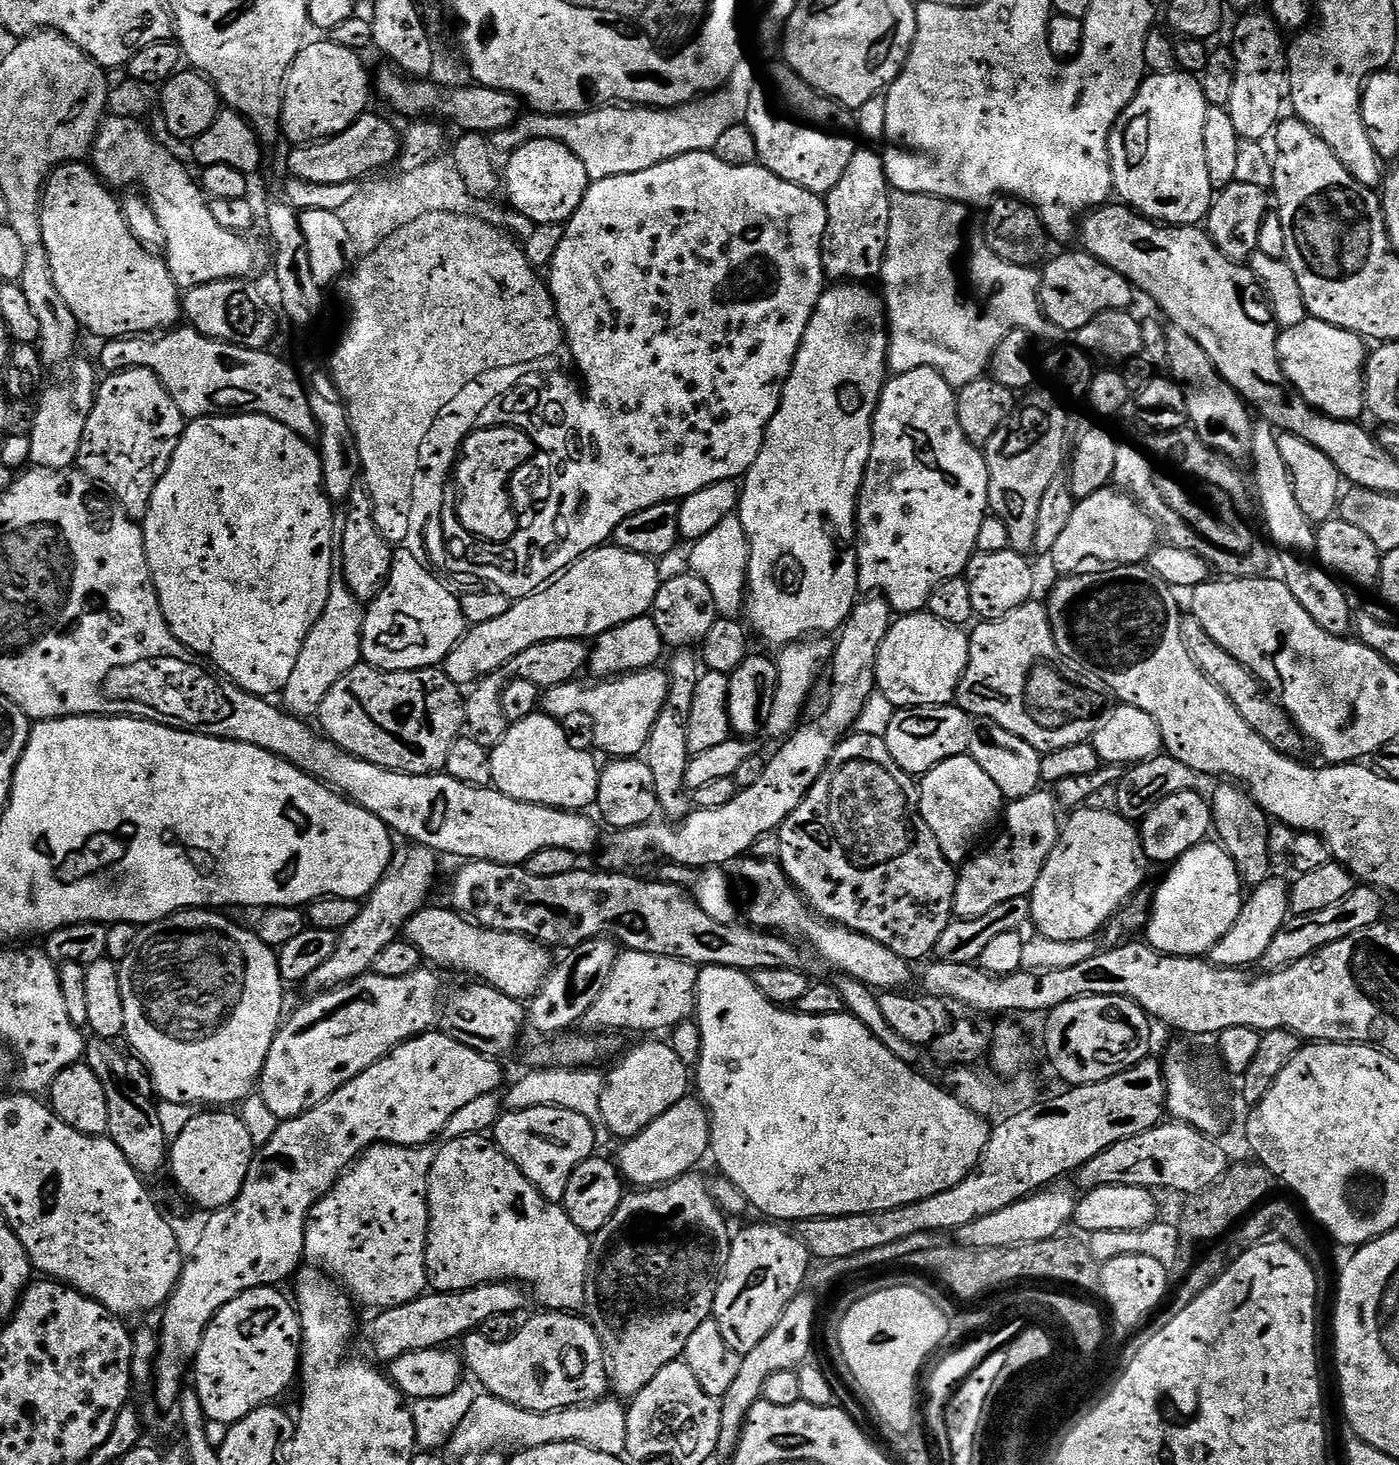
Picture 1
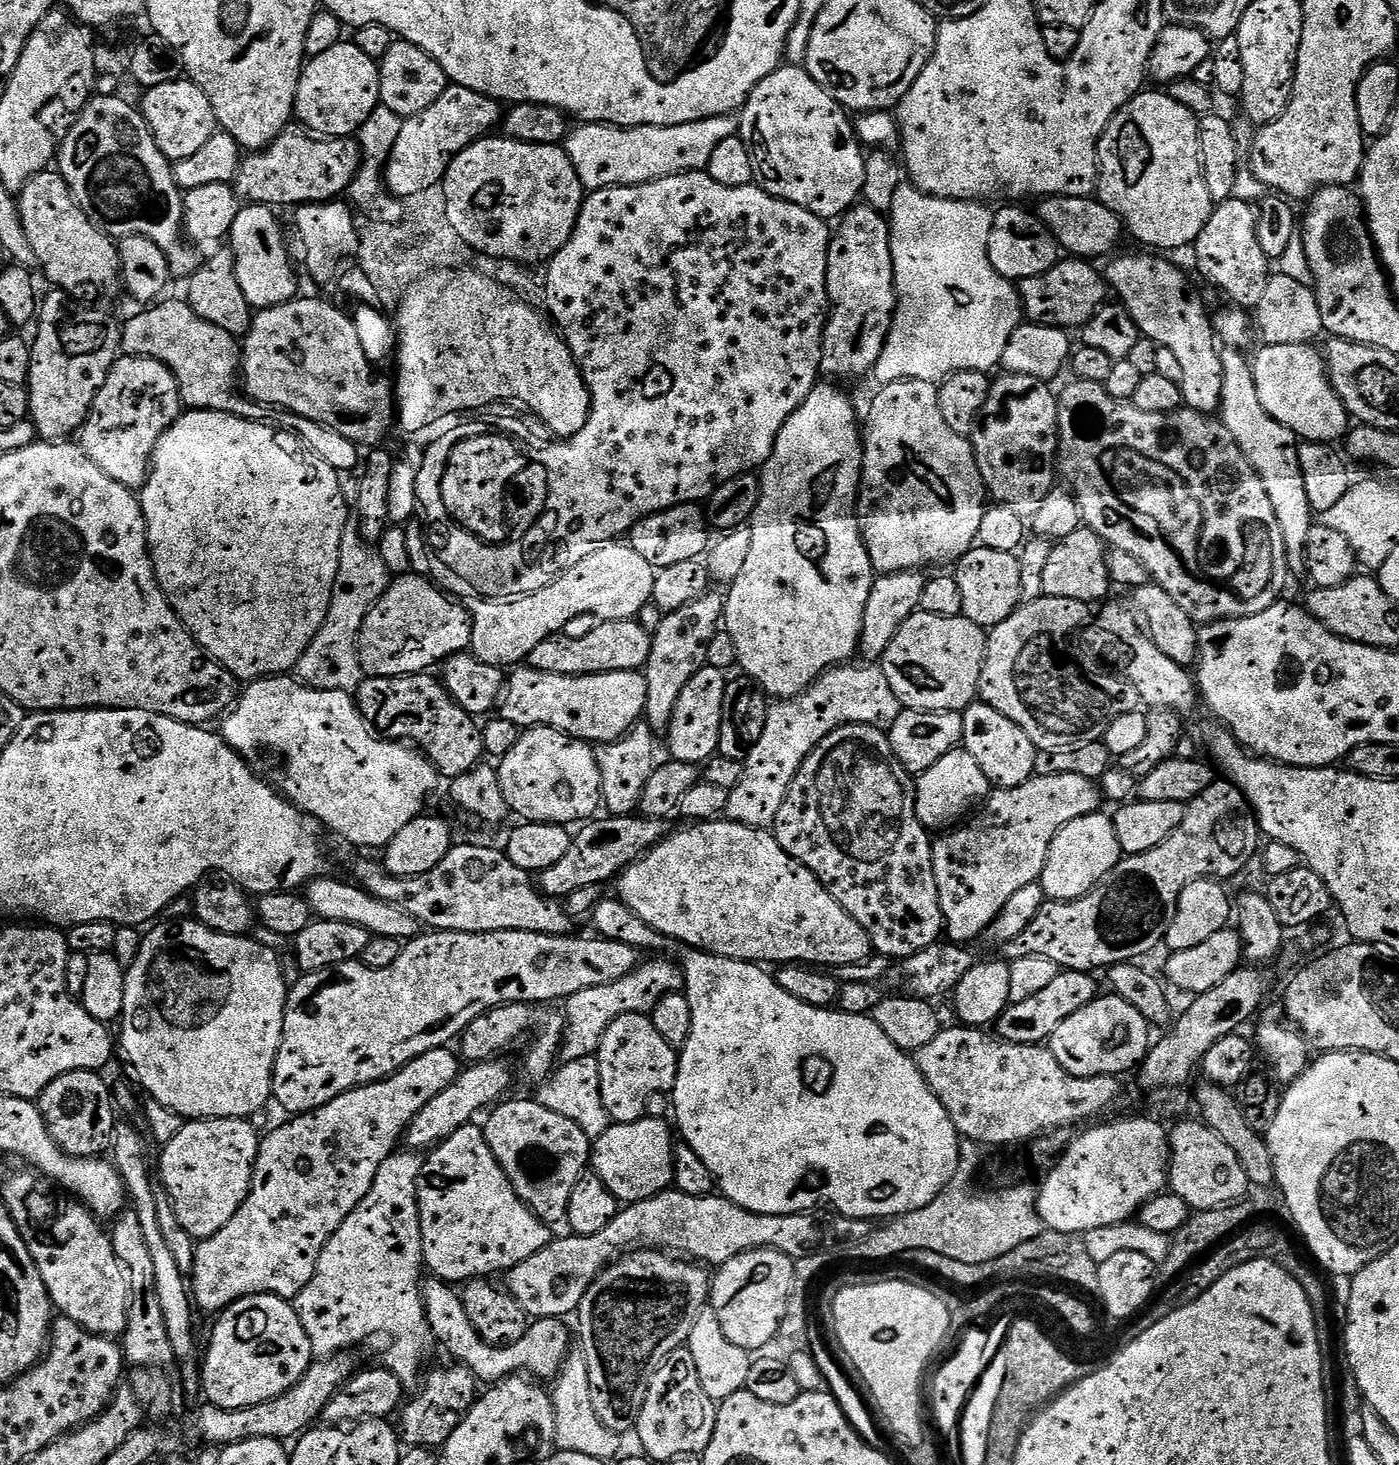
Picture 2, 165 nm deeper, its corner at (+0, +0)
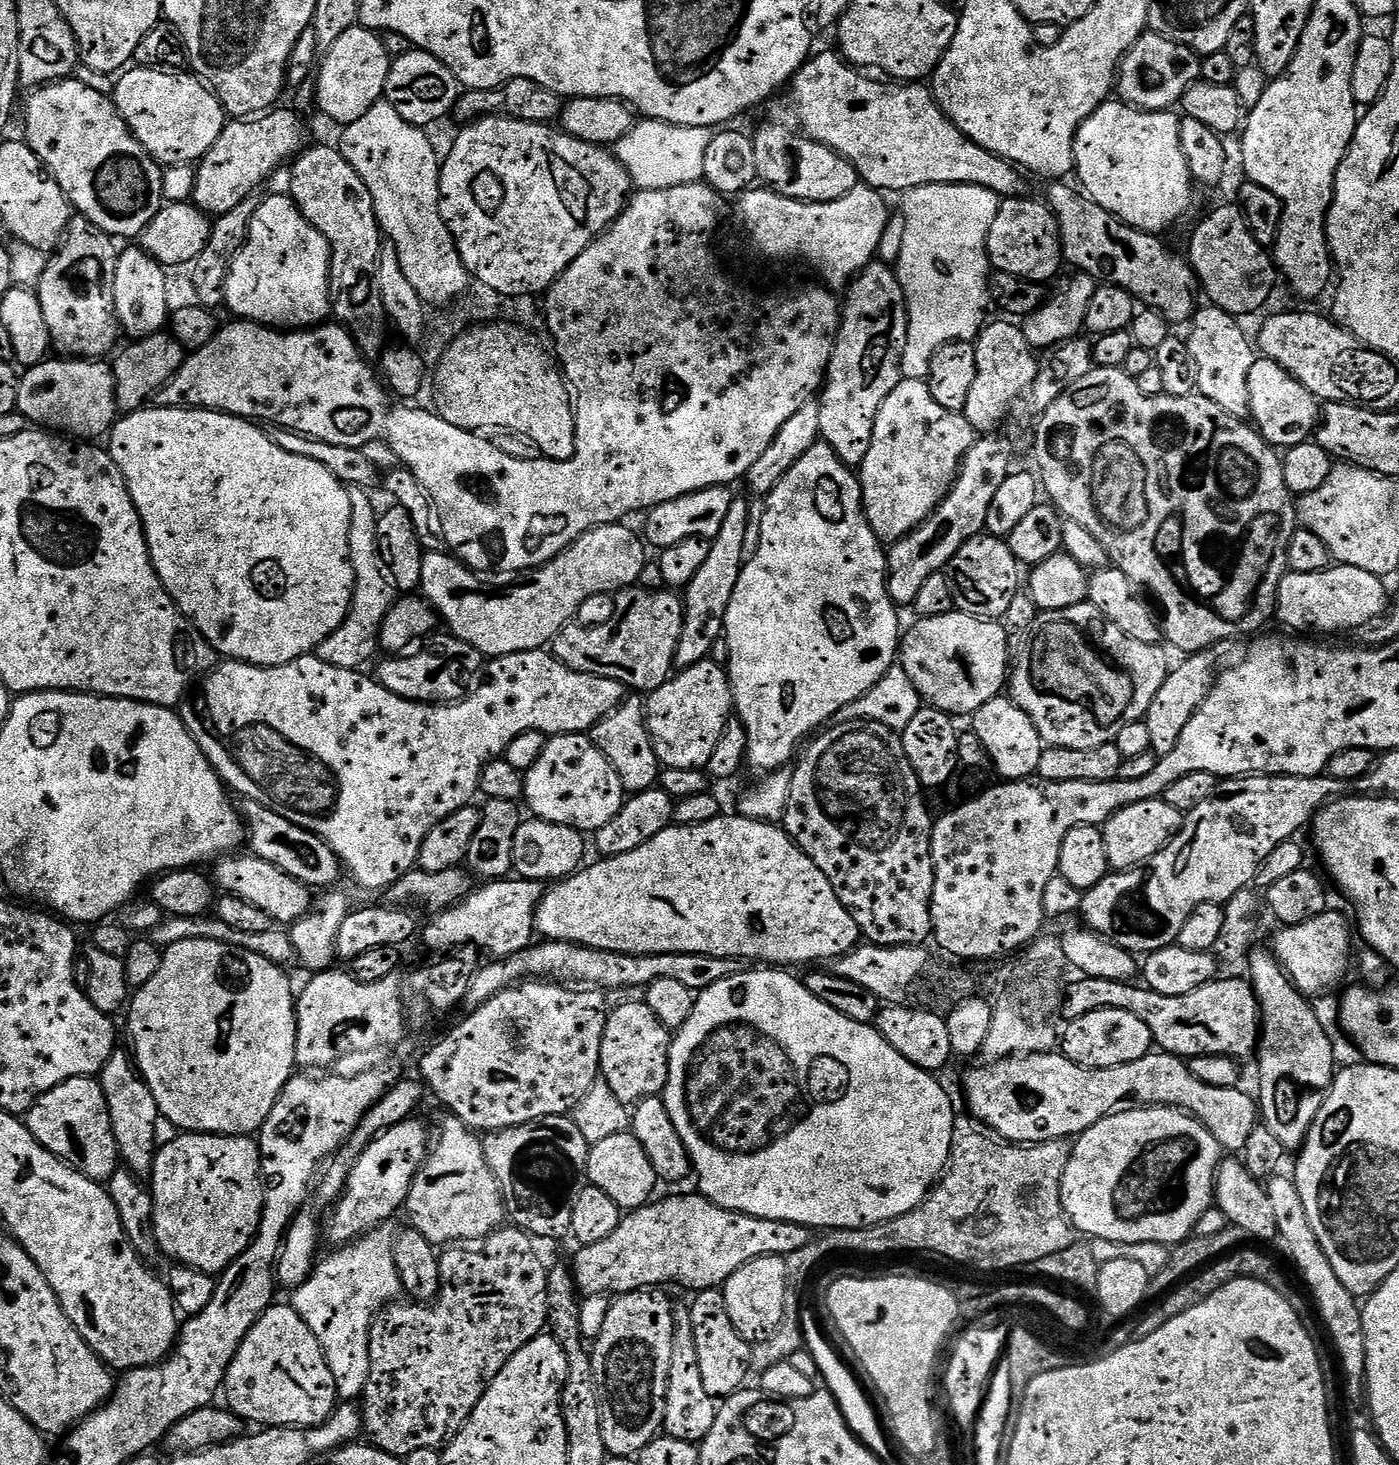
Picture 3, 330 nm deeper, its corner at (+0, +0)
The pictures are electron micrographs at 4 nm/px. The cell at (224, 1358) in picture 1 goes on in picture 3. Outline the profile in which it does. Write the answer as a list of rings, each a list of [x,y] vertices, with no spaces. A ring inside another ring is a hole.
[[[273,1303],[260,1315],[258,1322],[246,1334],[234,1362],[230,1362],[230,1370],[224,1377],[223,1391],[228,1392],[227,1407],[235,1412],[241,1420],[251,1422],[256,1426],[271,1426],[274,1428],[313,1428],[334,1411],[338,1403],[334,1374],[330,1374],[330,1366],[324,1357],[318,1338],[310,1330],[310,1326],[296,1313],[295,1308],[287,1303]]]

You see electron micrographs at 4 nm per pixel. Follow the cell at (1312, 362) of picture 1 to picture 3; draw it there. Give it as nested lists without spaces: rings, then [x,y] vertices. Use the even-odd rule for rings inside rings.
[[[1258,358],[1250,370],[1250,420],[1267,444],[1277,450],[1287,450],[1309,443],[1320,423],[1321,401],[1302,382],[1282,370],[1278,362]]]

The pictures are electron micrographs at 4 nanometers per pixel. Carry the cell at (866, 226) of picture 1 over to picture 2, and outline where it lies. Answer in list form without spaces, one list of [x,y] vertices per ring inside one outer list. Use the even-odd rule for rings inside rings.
[[[857,202],[839,217],[838,223],[835,225],[834,231],[831,233],[828,242],[828,265],[826,266],[826,286],[828,287],[828,318],[824,321],[824,349],[822,350],[822,362],[820,363],[821,373],[830,375],[832,378],[839,378],[841,381],[852,380],[855,376],[864,376],[875,369],[878,358],[882,354],[882,346],[888,337],[888,331],[892,328],[892,319],[896,313],[896,279],[894,278],[894,262],[892,261],[892,230],[890,220],[885,213],[874,209],[865,202]]]

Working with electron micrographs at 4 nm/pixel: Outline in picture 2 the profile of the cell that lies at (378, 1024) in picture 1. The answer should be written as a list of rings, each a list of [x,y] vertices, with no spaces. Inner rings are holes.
[[[432,930],[427,934],[417,936],[414,940],[407,941],[400,949],[398,962],[394,962],[394,966],[389,968],[374,970],[367,968],[363,962],[349,962],[340,964],[326,972],[309,972],[301,975],[299,977],[301,980],[297,984],[291,985],[288,993],[288,1005],[284,1007],[284,1033],[272,1075],[272,1100],[275,1103],[280,1103],[288,1111],[288,1114],[313,1112],[326,1106],[334,1098],[346,1094],[351,1088],[361,1088],[364,1084],[376,1084],[379,1080],[388,1079],[395,1072],[402,1071],[410,1062],[414,1062],[414,1058],[418,1058],[430,1050],[449,1047],[453,1041],[464,1035],[470,1022],[474,1022],[474,1018],[478,1018],[483,1012],[490,1011],[491,1008],[501,1008],[503,1004],[544,1006],[549,1003],[547,1000],[564,1002],[569,996],[578,994],[578,990],[590,990],[592,986],[606,986],[607,983],[618,982],[620,978],[626,978],[641,963],[641,953],[622,942],[610,942],[599,938],[583,940],[582,937],[576,935],[547,936],[546,934],[519,932],[518,930],[506,930],[505,932],[438,932]]]

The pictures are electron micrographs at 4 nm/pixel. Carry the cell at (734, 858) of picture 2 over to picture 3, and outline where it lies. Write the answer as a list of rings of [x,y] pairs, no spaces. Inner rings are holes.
[[[721,814],[718,818],[714,818],[710,822],[702,822],[698,826],[670,826],[666,830],[662,830],[662,834],[658,834],[654,838],[650,838],[650,842],[646,842],[642,846],[638,846],[638,850],[630,850],[630,854],[618,854],[617,856],[609,856],[607,858],[597,859],[597,864],[589,863],[587,866],[581,867],[579,872],[572,873],[571,876],[553,883],[551,887],[545,891],[540,904],[536,908],[536,932],[539,933],[545,941],[555,942],[561,940],[567,944],[579,944],[582,948],[597,948],[603,952],[621,952],[627,956],[661,956],[662,954],[710,954],[714,958],[726,958],[727,960],[742,960],[751,962],[751,960],[760,960],[764,966],[792,966],[788,964],[812,964],[808,966],[816,966],[819,960],[829,960],[835,962],[851,952],[853,948],[861,943],[862,937],[858,922],[854,922],[854,918],[846,910],[846,906],[842,906],[842,902],[838,898],[838,894],[834,894],[834,886],[830,886],[830,878],[826,878],[826,874],[822,874],[822,870],[818,870],[818,866],[814,866],[814,862],[809,858],[792,839],[788,837],[783,827],[777,826],[775,823],[764,823],[758,820],[749,820],[747,817],[733,814]]]

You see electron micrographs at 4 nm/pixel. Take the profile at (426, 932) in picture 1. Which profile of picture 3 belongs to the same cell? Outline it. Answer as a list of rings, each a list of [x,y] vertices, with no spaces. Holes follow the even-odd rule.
[[[228,854],[215,861],[214,884],[221,893],[242,898],[242,902],[250,902],[250,906],[258,906],[258,910],[270,914],[272,921],[280,926],[297,924],[311,910],[314,892],[307,884],[298,878],[290,878],[290,874],[278,870],[278,866],[270,866],[270,862],[262,858],[240,855]]]

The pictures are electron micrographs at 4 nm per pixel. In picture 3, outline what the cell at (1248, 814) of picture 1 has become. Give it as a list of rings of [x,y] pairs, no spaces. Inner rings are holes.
[[[1253,947],[1248,955],[1248,965],[1246,967],[1246,976],[1252,985],[1254,994],[1256,995],[1256,1002],[1260,1006],[1260,1017],[1262,1021],[1262,1035],[1258,1040],[1258,1053],[1260,1052],[1260,1096],[1258,1092],[1258,1112],[1262,1117],[1263,1127],[1270,1130],[1270,1134],[1274,1134],[1274,1138],[1278,1138],[1278,1142],[1282,1142],[1282,1146],[1286,1150],[1299,1150],[1304,1146],[1304,1140],[1308,1136],[1310,1126],[1316,1121],[1316,1115],[1320,1113],[1320,1108],[1324,1105],[1324,1099],[1328,1097],[1328,1092],[1332,1088],[1332,1084],[1336,1080],[1336,1073],[1338,1071],[1338,1063],[1336,1064],[1336,1052],[1332,1049],[1332,1040],[1328,1037],[1328,1032],[1324,1029],[1322,1021],[1316,1017],[1316,1012],[1311,1008],[1309,997],[1304,995],[1295,987],[1289,979],[1288,974],[1284,971],[1283,965],[1277,960],[1273,951],[1269,948]]]

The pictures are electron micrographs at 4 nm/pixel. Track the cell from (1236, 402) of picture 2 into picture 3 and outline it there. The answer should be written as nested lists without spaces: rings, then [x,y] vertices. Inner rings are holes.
[[[1201,307],[1190,321],[1192,333],[1186,336],[1190,358],[1196,363],[1196,392],[1222,406],[1226,414],[1247,417],[1250,413],[1250,370],[1258,359],[1254,344],[1240,329],[1241,321],[1218,307]]]

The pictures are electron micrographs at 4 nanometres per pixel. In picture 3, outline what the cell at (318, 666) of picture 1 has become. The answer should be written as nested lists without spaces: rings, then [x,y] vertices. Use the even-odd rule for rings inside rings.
[[[359,484],[347,485],[350,494],[350,542],[348,557],[354,568],[354,594],[352,605],[338,630],[317,646],[315,655],[322,658],[330,666],[363,669],[364,663],[378,652],[380,642],[380,627],[398,599],[398,591],[386,575],[381,565],[379,548],[376,545],[376,522],[378,509],[372,505],[369,489],[361,488]]]

